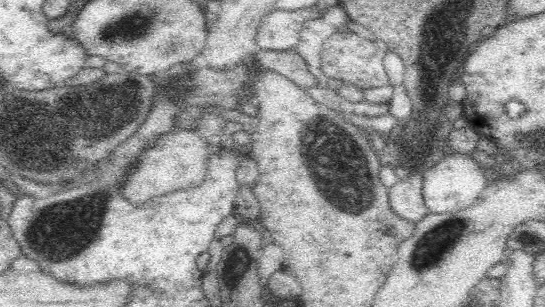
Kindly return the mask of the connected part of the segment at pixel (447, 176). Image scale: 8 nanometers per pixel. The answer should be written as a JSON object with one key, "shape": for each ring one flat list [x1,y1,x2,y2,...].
{"shape":[[452,153,422,172,423,201,430,213,444,214,468,208,474,204,488,181,480,165,469,154]]}

